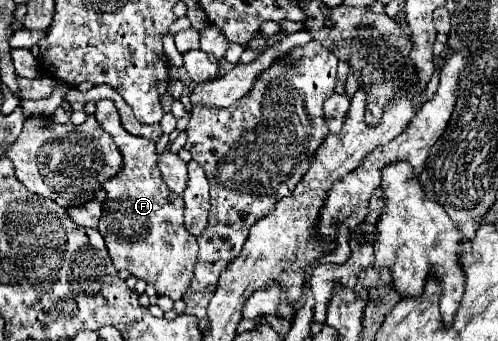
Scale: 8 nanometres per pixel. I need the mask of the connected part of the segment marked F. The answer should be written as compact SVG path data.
M98 100L94 116L114 138L124 158L122 170L102 186L106 190L106 200L102 204L98 232L106 242L108 254L116 270L128 270L132 276L152 284L158 296L180 300L190 288L198 256L196 236L184 226L184 200L164 184L154 142L128 134L120 124L114 102Z

